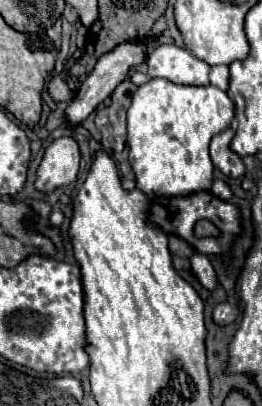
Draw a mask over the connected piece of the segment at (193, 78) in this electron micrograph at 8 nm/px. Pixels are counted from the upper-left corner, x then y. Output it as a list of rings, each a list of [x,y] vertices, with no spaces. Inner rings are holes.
[[[162,44],[146,60],[148,76],[166,78],[184,86],[208,86],[210,66],[184,48]]]

